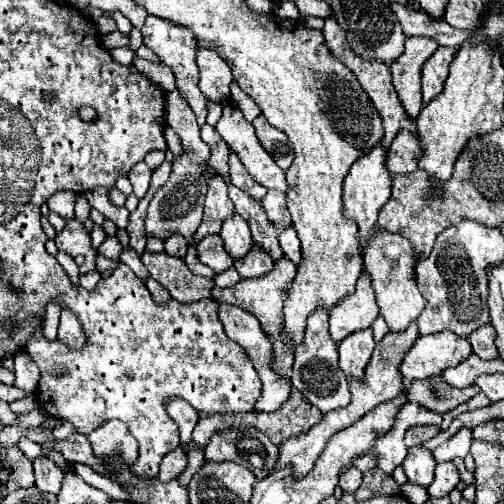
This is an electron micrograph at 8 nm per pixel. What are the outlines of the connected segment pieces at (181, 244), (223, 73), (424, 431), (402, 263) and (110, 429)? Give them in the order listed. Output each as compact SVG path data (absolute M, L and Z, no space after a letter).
M180 234L166 238L166 254L176 256L176 258L184 258L186 250L188 250L188 242Z
M198 50L196 64L200 68L200 90L208 100L220 102L230 96L232 72L230 66L214 50Z
M412 426L408 432L406 432L406 446L412 448L412 446L418 446L430 438L434 438L436 434L440 432L440 426Z
M376 230L376 236L372 238L372 244L368 244L368 252L364 252L364 268L372 276L372 286L376 292L376 304L380 308L380 316L386 320L390 332L404 332L410 322L414 322L424 306L426 300L422 298L412 268L412 246L402 236L380 232Z
M112 420L102 424L88 434L88 442L92 446L94 456L100 460L108 456L118 456L124 462L132 464L138 458L138 442L124 422Z

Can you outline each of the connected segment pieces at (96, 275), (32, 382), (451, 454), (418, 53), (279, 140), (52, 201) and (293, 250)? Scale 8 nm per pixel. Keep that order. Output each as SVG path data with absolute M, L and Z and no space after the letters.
M92 270L92 272L88 272L88 274L80 274L80 276L78 276L80 286L86 288L86 290L92 290L98 280L100 280L100 272L98 272L98 270Z
M24 352L14 356L14 374L16 374L16 382L14 382L16 388L24 390L26 394L32 394L36 390L40 380L40 370Z
M462 428L456 436L452 436L450 440L446 440L444 444L440 444L434 450L434 458L436 458L436 462L464 458L470 452L470 444L472 444L472 430Z
M406 38L406 50L400 60L390 64L392 84L408 118L418 118L422 110L420 70L422 64L436 52L438 44L424 38Z
M258 116L252 126L256 128L256 136L260 140L260 144L264 146L264 150L274 158L274 162L286 172L294 160L294 150L292 144L288 140L288 136L284 132L280 132L278 128L270 126L264 116Z
M62 190L62 192L52 194L46 204L48 204L48 208L50 208L52 212L56 210L64 220L70 220L70 218L74 218L74 198L76 198L74 192Z
M290 226L286 230L280 232L280 246L284 250L284 256L288 256L292 262L300 262L302 260L302 250L300 250L300 240L296 230Z

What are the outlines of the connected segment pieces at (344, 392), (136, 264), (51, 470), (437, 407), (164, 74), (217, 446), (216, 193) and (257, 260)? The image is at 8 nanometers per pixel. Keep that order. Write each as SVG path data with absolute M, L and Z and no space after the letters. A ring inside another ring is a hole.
M314 312L308 318L304 344L296 348L292 386L298 388L308 398L308 402L316 406L322 414L350 404L348 378L338 368L338 344L328 334L328 314L326 312Z
M124 246L122 254L120 254L120 262L124 262L140 280L146 280L148 270L144 268L144 264L140 264L140 256L130 246Z
M46 456L34 460L34 474L36 474L36 486L42 492L50 492L50 494L58 494L62 480L64 480L64 472Z
M436 376L436 380L416 380L416 384L410 384L408 400L418 402L420 406L432 412L444 414L454 410L458 404L468 402L478 392L480 388L476 384L460 390L460 388L452 388L440 376Z
M134 58L134 68L140 70L142 74L148 74L148 78L154 82L154 84L160 84L160 88L164 88L166 94L170 94L176 84L172 80L172 72L168 72L168 68L164 68L162 64L154 64L154 62L148 62L148 60L142 60L142 58Z
M238 428L238 430L220 432L220 436L214 436L206 446L204 454L206 454L206 460L212 460L212 462L244 464L256 478L264 478L276 468L280 450L262 432L256 432L252 428ZM254 454L258 454L264 460L262 468L250 462L250 456Z
M220 176L208 180L204 218L196 232L196 240L202 240L208 234L218 234L226 216L234 214L234 204L228 200L228 188Z
M254 244L244 258L234 262L234 268L240 272L242 278L256 278L256 276L264 276L264 272L272 270L272 264L274 264L274 260L270 258L270 254L264 248Z

